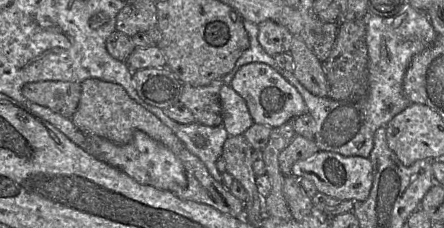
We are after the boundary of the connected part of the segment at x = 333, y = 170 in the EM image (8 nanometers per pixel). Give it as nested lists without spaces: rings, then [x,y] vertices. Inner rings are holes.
[[[318,151],[312,157],[297,161],[292,167],[297,178],[311,180],[320,193],[338,200],[364,201],[368,198],[373,183],[373,167],[369,158],[343,156],[329,151]]]

